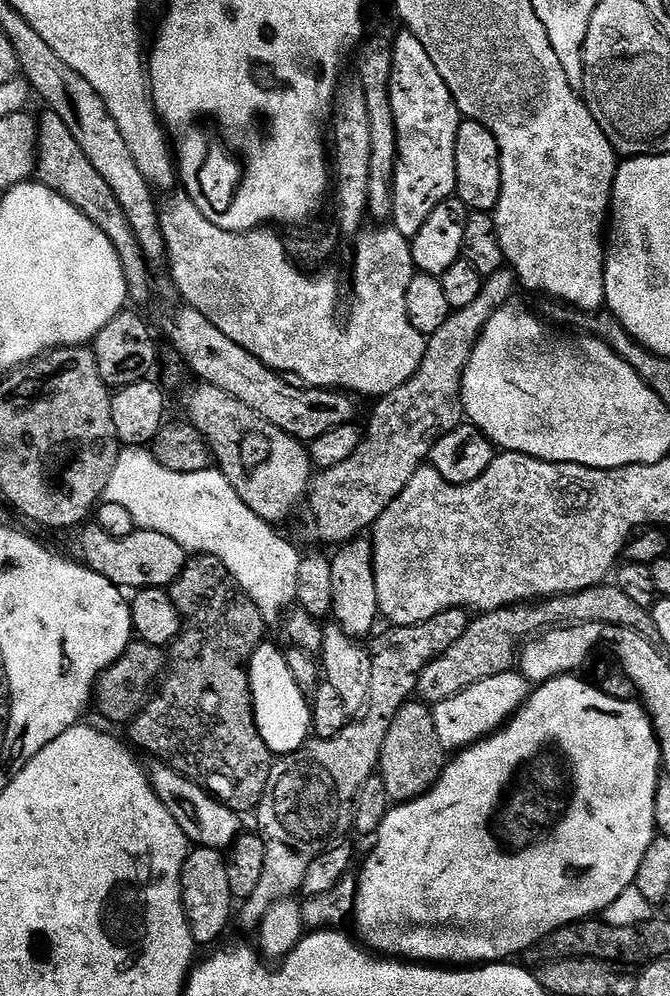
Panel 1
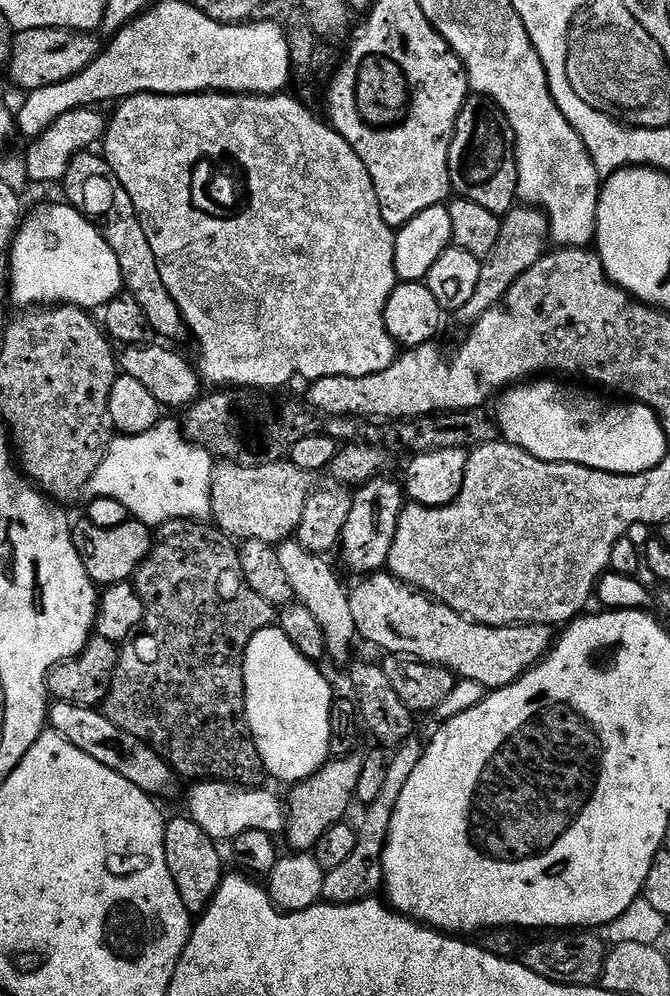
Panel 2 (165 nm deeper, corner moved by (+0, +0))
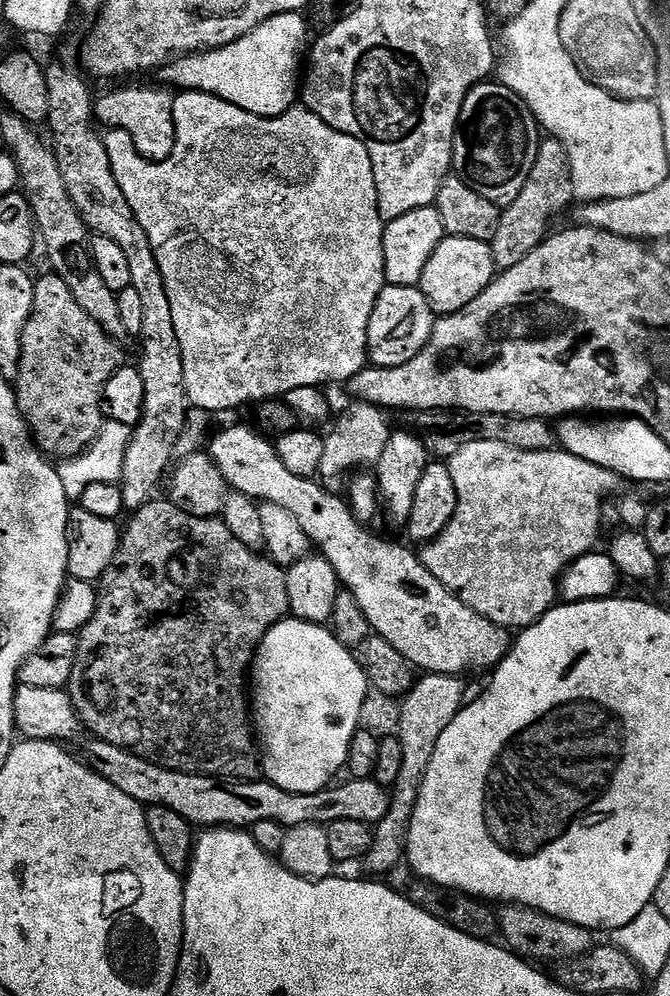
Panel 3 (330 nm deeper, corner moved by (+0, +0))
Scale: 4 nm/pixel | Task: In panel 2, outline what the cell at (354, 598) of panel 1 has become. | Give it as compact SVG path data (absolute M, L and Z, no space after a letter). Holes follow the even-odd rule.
M381 474L355 489L350 506L350 516L341 532L338 552L344 555L344 564L356 574L381 571L388 563L390 546L394 546L394 534L398 534L398 518L402 514L406 497L399 479L391 480Z

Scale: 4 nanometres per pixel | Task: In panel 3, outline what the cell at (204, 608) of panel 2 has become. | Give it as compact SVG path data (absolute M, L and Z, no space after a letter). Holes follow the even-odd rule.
M153 498L144 504L137 512L131 513L128 528L123 529L122 539L120 541L120 549L114 558L114 562L104 571L104 575L98 584L98 599L96 601L96 609L94 610L94 618L90 618L90 622L86 622L86 626L78 634L76 645L78 646L78 654L76 655L76 662L74 664L74 674L70 678L68 687L66 689L68 697L72 699L74 710L78 714L81 725L85 729L88 728L93 737L97 740L105 740L119 748L125 748L127 752L133 752L135 756L141 756L143 760L154 762L163 768L169 768L175 772L185 772L186 774L194 774L195 776L214 776L218 780L227 780L235 782L238 780L259 780L262 776L262 756L258 751L258 740L254 735L254 724L250 719L250 700L246 695L246 677L249 675L254 653L259 648L262 638L267 632L274 627L274 625L289 615L288 599L286 598L286 578L284 577L285 569L281 568L279 564L269 560L267 555L261 554L259 551L247 548L242 542L238 542L238 538L234 538L234 534L230 534L230 530L220 518L209 518L206 516L191 516L186 514L178 506L174 506L171 499Z

